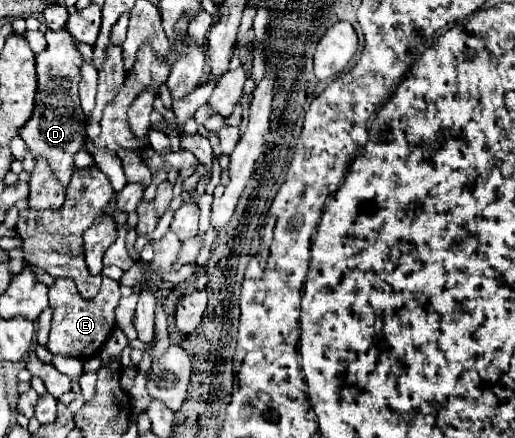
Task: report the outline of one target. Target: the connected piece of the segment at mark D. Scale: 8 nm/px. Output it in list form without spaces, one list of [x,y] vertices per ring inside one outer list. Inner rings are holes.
[[[67,29],[45,31],[47,47],[37,53],[37,95],[35,95],[35,111],[31,119],[19,129],[21,139],[27,143],[33,155],[43,155],[49,161],[51,171],[57,175],[63,187],[69,185],[71,175],[75,171],[73,157],[83,147],[85,141],[85,121],[79,105],[79,67],[83,57],[77,49],[77,41],[69,35]]]

